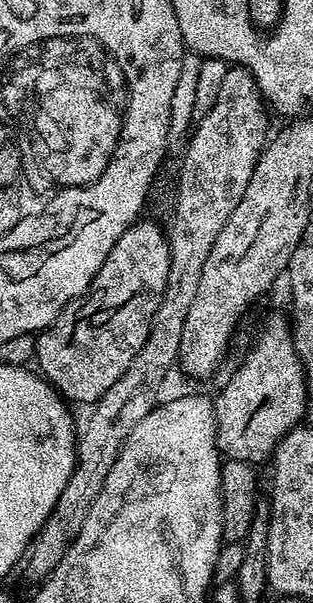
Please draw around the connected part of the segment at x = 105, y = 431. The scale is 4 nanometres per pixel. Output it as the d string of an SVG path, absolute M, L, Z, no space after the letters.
M242 67L228 68L225 80L221 83L221 91L217 95L217 103L213 103L213 107L209 107L209 115L205 115L205 119L194 126L190 134L191 142L190 137L186 142L188 145L183 153L183 166L179 169L175 218L172 219L171 229L167 233L171 262L165 295L151 320L145 347L141 347L141 351L133 355L129 367L125 367L125 375L121 375L121 379L117 379L117 383L113 383L113 387L109 387L109 391L105 391L105 395L94 402L92 409L95 410L92 411L87 426L78 434L75 466L69 475L69 483L65 483L61 499L57 499L46 523L29 546L27 573L35 583L46 581L57 563L65 559L65 551L69 551L73 539L81 535L81 527L85 524L97 495L101 494L105 479L117 463L133 429L160 400L159 388L162 387L171 365L173 369L179 360L185 315L189 315L189 307L193 307L193 299L197 296L205 259L209 259L209 251L213 251L217 235L225 231L229 215L237 211L237 203L241 203L245 187L249 187L249 179L253 179L255 164L267 147L267 113L269 114L268 106L251 72Z

